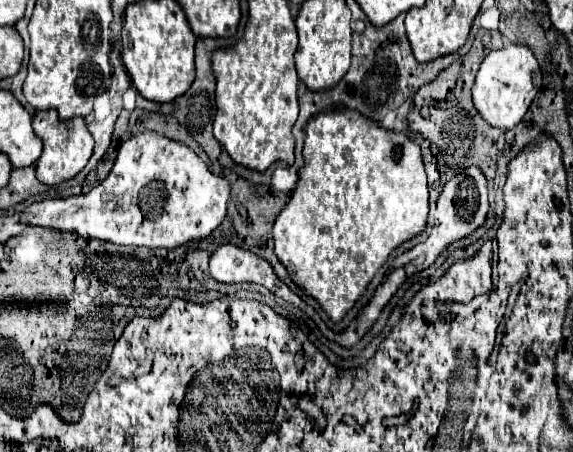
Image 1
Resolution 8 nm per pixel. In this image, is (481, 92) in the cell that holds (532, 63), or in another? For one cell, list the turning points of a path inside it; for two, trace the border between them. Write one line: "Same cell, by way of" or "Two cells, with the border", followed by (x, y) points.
Same cell, by way of (511, 76), (486, 75)

